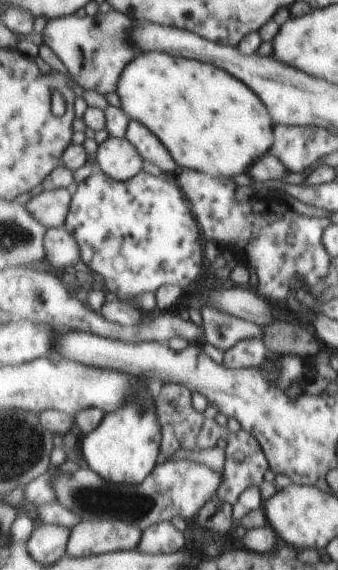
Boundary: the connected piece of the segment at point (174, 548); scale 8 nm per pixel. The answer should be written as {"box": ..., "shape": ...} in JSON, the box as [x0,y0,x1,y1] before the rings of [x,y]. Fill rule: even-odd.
{"box":[136,522,185,554],"shape":[[[156,522],[141,531],[136,550],[142,554],[174,554],[185,546],[182,533],[170,522]]]}

